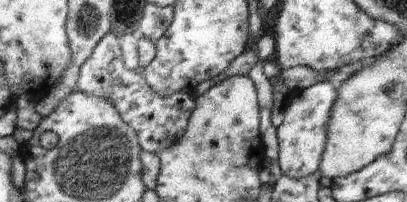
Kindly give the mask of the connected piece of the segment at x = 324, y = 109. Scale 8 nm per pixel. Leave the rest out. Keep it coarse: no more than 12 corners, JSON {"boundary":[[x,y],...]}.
{"boundary":[[330,81],[290,92],[277,128],[282,175],[319,170]]}

